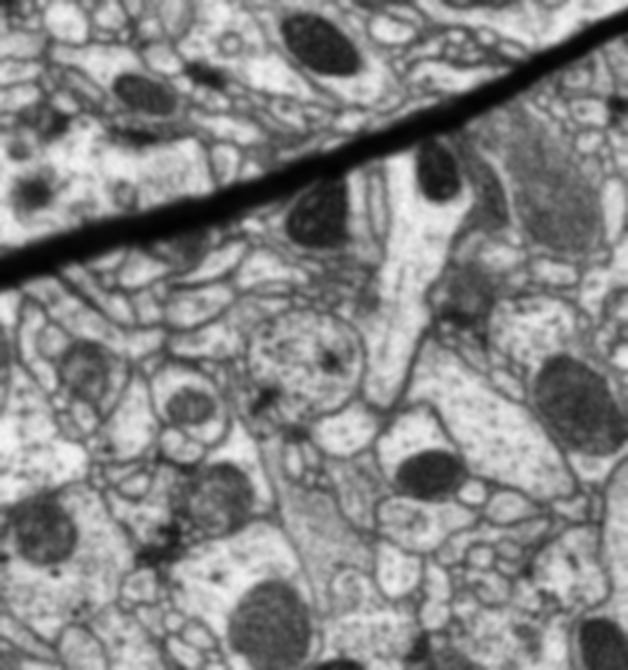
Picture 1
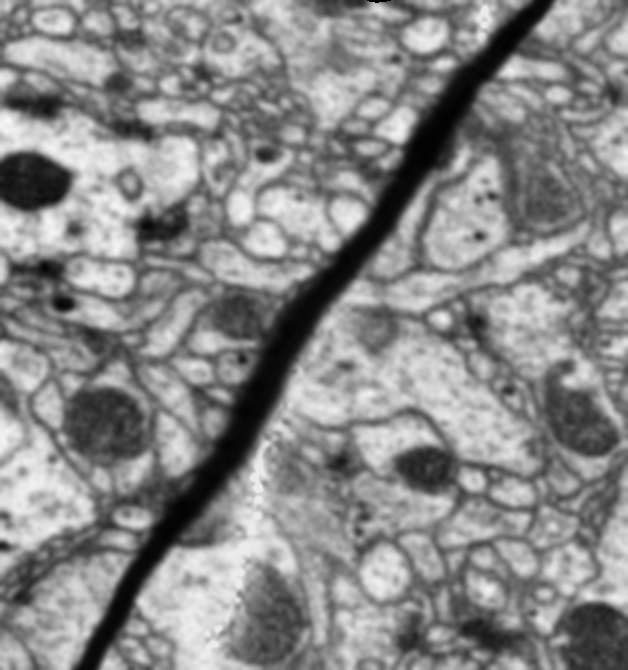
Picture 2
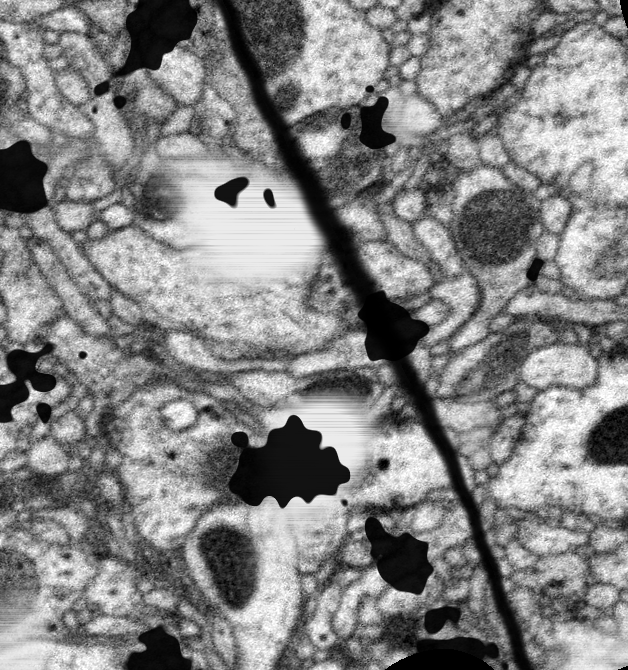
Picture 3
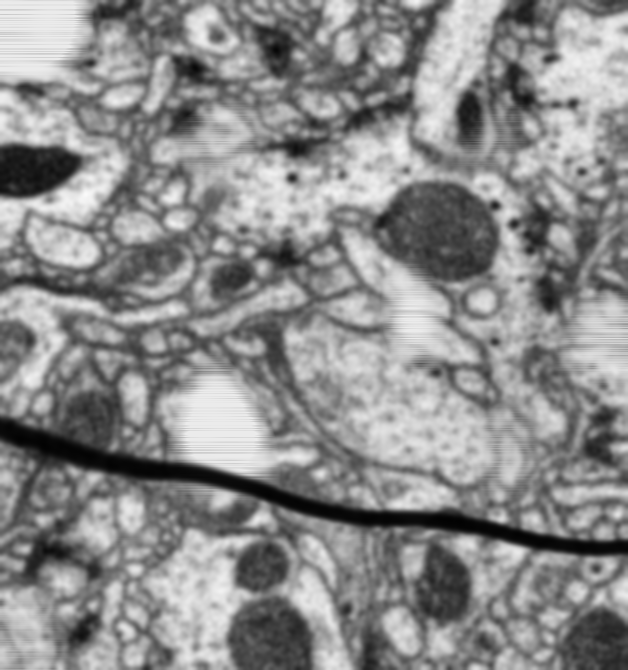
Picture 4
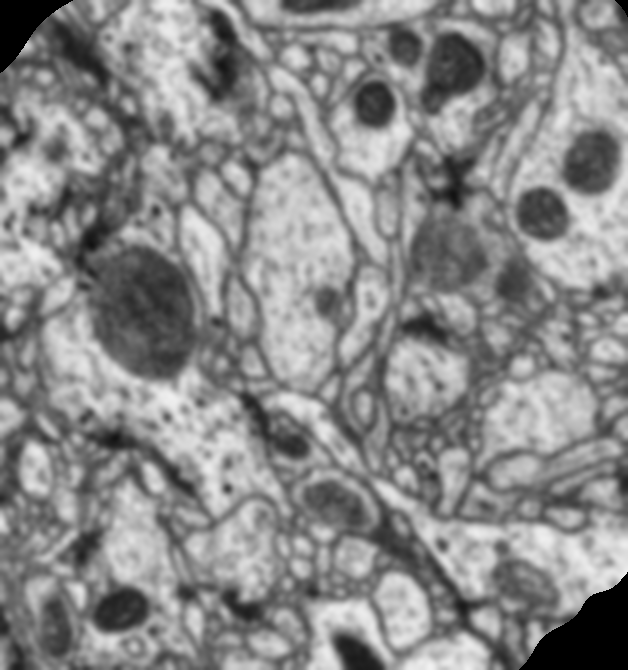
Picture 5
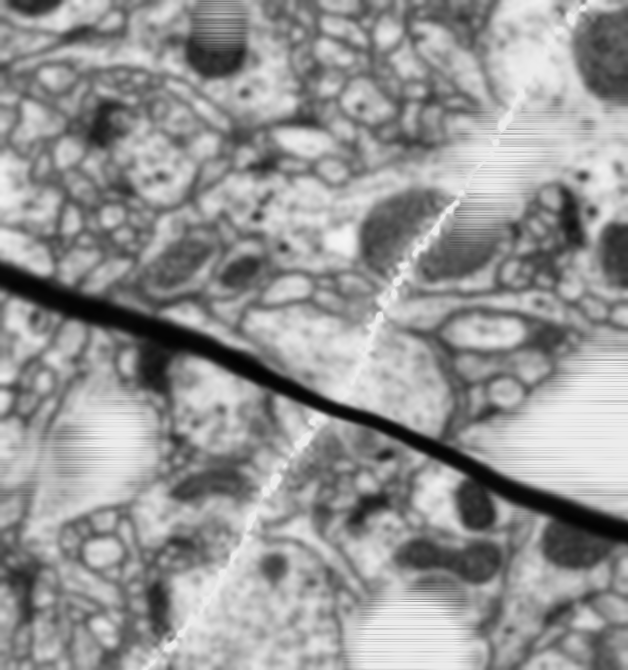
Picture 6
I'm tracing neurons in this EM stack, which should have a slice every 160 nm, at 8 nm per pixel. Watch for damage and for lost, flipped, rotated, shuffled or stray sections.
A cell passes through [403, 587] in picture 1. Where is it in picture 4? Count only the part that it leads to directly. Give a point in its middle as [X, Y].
[401, 629]

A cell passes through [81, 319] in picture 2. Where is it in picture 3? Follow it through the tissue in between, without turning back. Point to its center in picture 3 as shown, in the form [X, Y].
[485, 370]

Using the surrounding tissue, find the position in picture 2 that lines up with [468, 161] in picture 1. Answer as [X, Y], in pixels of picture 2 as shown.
[453, 156]

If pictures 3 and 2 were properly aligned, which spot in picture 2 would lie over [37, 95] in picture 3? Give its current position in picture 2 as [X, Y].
[532, 614]

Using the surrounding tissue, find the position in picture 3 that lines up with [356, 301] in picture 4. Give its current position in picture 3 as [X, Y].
[306, 383]

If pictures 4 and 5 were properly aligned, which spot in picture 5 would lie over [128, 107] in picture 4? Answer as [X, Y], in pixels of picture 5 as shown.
[249, 629]

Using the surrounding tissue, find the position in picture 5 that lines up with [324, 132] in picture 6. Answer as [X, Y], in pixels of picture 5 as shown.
[127, 463]

